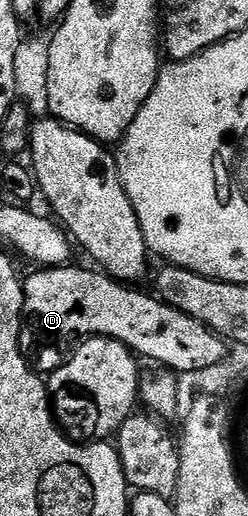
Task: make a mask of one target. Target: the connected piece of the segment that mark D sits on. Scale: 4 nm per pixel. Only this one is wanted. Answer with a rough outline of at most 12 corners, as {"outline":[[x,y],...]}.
{"outline":[[76,263],[23,278],[20,350],[51,375],[112,337],[176,375],[229,354],[198,319]]}

